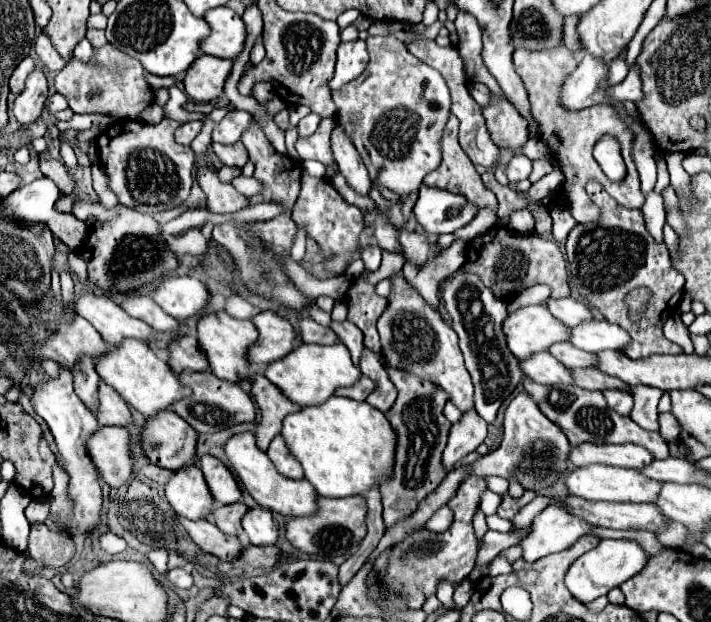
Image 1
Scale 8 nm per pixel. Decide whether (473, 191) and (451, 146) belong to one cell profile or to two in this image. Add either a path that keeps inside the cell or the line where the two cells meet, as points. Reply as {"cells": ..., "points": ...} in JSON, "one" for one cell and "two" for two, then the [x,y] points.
{"cells":"one","points":[[458,171]]}

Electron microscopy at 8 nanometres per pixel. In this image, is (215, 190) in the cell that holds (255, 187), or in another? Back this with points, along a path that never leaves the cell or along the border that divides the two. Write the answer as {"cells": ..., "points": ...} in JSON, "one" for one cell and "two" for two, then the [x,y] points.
{"cells":"two","points":[[231,184],[231,186],[233,186],[233,188],[235,188],[237,192],[240,192],[241,194],[243,194],[243,196],[246,196],[249,199]]}

